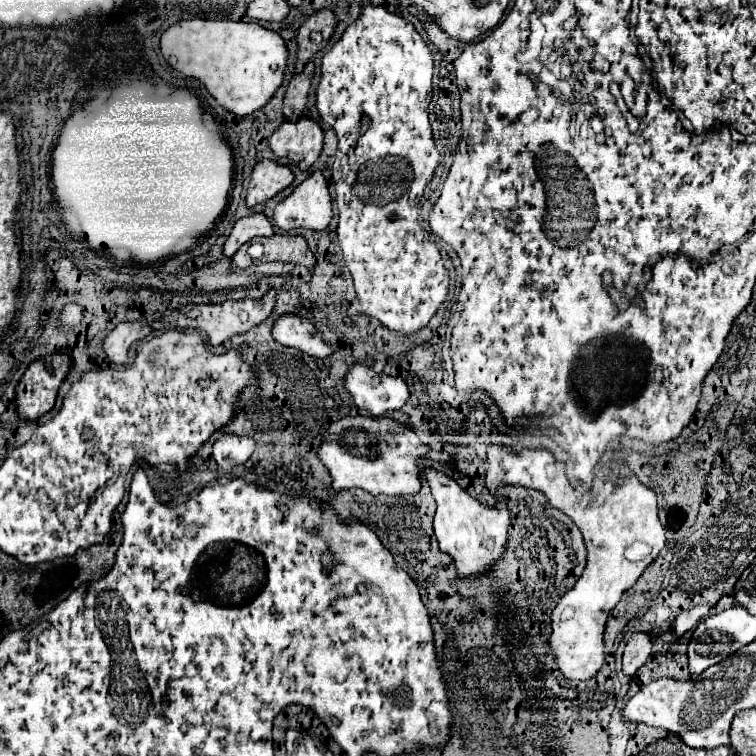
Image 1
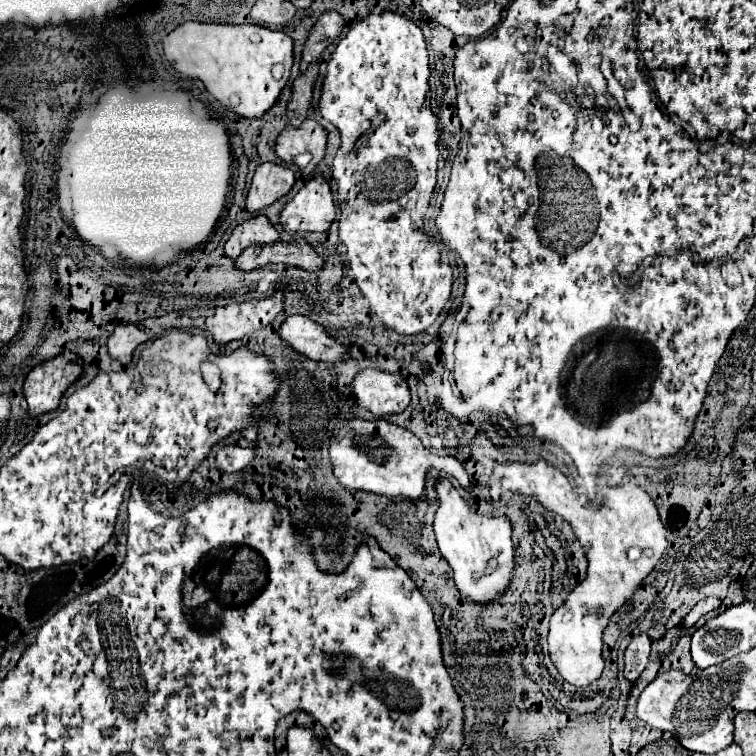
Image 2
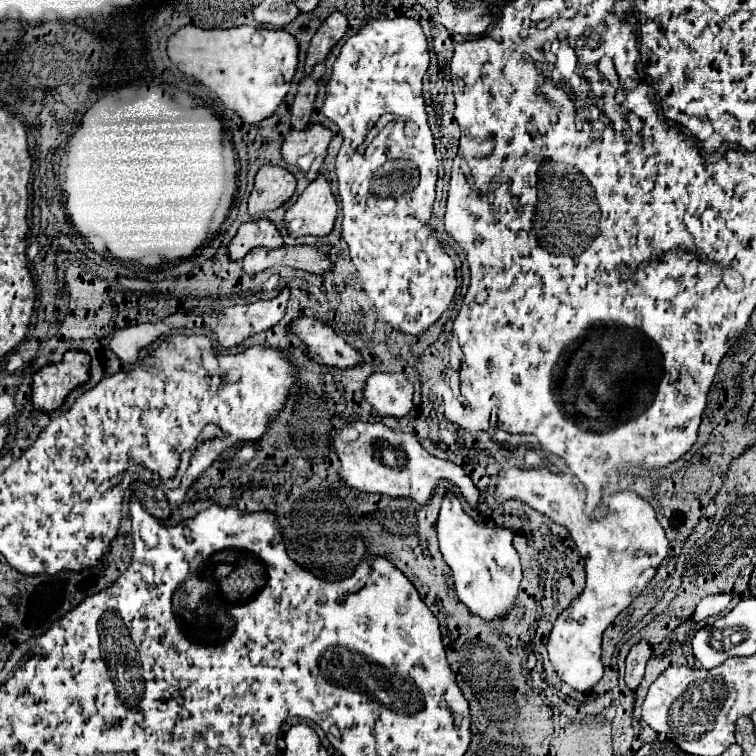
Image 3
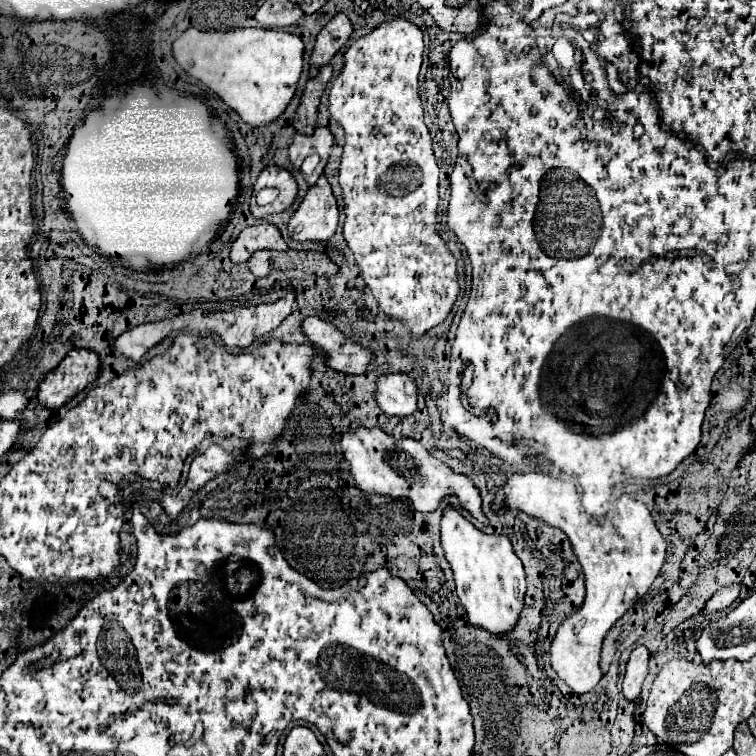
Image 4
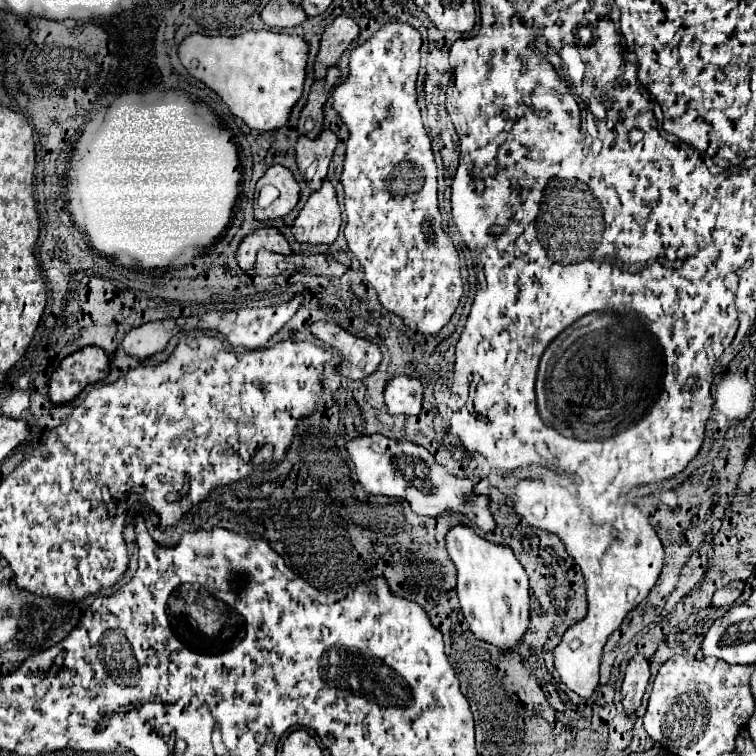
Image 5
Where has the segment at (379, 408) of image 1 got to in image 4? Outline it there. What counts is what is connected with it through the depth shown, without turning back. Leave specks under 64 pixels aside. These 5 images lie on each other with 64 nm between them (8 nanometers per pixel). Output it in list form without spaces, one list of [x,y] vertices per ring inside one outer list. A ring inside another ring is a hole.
[[[384,374],[378,378],[376,402],[386,416],[410,416],[416,412],[418,386],[408,374]]]

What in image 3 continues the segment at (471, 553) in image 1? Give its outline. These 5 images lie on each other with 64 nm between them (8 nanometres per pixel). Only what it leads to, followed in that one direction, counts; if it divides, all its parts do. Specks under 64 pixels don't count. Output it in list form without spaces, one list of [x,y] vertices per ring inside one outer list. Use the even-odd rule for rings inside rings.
[[[452,492],[442,500],[436,528],[440,552],[452,570],[460,602],[468,606],[470,614],[486,622],[506,618],[516,604],[522,580],[520,558],[512,546],[512,532],[506,528],[482,528],[462,510],[460,500]]]

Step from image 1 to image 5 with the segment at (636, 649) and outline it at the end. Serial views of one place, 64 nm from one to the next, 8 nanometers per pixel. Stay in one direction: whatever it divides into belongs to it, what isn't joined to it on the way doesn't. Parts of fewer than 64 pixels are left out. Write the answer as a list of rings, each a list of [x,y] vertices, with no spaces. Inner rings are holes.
[[[636,654],[626,668],[626,676],[624,676],[624,682],[620,688],[620,700],[622,700],[628,716],[632,716],[638,710],[642,696],[646,692],[648,680],[650,680],[648,662],[644,660],[642,654]]]

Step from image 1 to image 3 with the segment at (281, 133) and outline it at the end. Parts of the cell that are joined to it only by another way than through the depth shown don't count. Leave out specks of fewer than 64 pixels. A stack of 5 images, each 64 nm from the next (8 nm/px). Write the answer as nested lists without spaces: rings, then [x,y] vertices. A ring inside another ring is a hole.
[[[312,124],[312,128],[308,128],[308,132],[292,130],[282,144],[282,156],[288,164],[296,166],[296,160],[300,156],[310,154],[310,152],[316,154],[316,162],[312,164],[310,172],[306,174],[310,180],[314,180],[318,176],[318,170],[320,170],[324,158],[326,158],[330,138],[332,138],[332,132],[320,124]]]

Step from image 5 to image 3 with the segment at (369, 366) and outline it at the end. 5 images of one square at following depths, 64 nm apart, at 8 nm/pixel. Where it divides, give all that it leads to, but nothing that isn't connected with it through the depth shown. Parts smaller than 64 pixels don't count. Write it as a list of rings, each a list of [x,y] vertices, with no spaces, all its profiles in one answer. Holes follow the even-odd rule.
[[[302,316],[294,320],[290,326],[290,332],[306,342],[306,350],[312,360],[318,364],[326,366],[336,366],[336,368],[350,368],[350,366],[360,366],[362,352],[352,348],[344,338],[340,338],[326,322],[312,318],[312,316]]]

